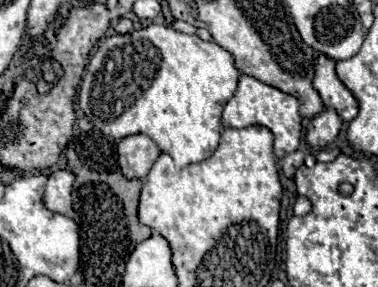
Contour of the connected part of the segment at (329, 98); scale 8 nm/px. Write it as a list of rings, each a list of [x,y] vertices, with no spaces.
[[[316,53],[312,85],[320,93],[320,99],[326,109],[336,109],[342,121],[352,121],[358,113],[358,103],[354,95],[340,83],[334,65],[336,63],[330,57]]]

